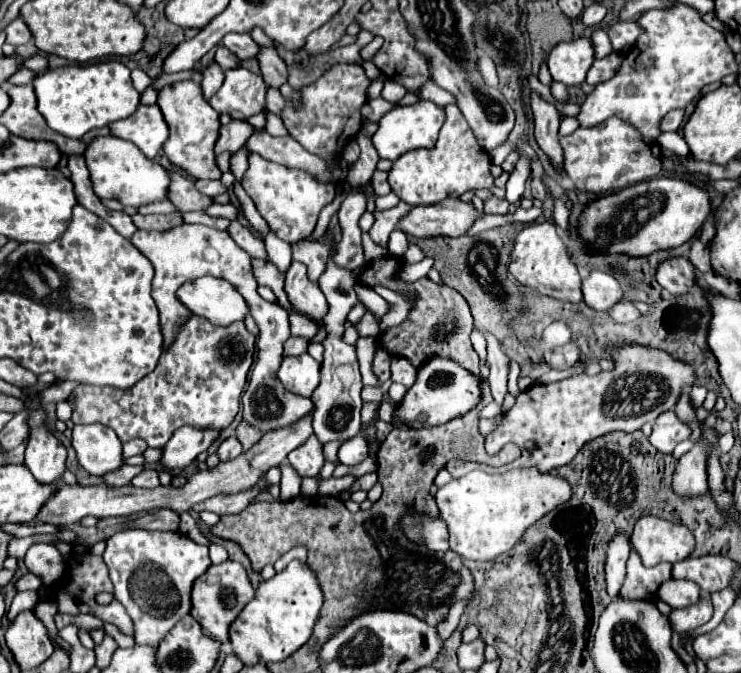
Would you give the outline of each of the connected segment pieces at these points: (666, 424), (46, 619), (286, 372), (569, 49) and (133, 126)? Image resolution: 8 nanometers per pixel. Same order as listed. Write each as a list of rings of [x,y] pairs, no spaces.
[[[673,410],[661,414],[661,418],[657,418],[657,422],[653,424],[653,432],[649,436],[649,442],[663,454],[671,454],[673,448],[687,440],[691,436],[691,426],[685,424],[681,418],[677,418],[677,414]]]
[[[40,601],[38,606],[35,607],[35,613],[46,626],[48,635],[55,639],[56,644],[59,644],[59,646],[61,646],[61,648],[65,648],[65,650],[69,650],[69,644],[67,644],[65,640],[61,640],[61,638],[59,638],[59,634],[57,634],[57,627],[54,621],[54,617],[56,612],[58,612],[58,607],[54,604],[56,604],[55,601]]]
[[[307,352],[301,356],[287,356],[283,358],[283,364],[279,368],[279,380],[289,392],[309,398],[317,388],[319,370],[321,364]]]
[[[591,38],[559,42],[547,58],[547,66],[551,66],[551,76],[565,86],[579,86],[585,80],[593,62],[595,48]]]
[[[141,104],[137,108],[137,114],[133,114],[133,118],[111,122],[109,130],[117,138],[133,142],[151,160],[157,156],[157,152],[161,150],[163,142],[169,136],[163,114],[155,104],[153,106]]]

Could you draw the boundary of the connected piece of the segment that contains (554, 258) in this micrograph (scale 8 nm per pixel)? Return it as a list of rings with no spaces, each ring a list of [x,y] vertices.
[[[543,222],[543,224],[531,224],[525,230],[519,232],[515,240],[515,248],[511,252],[511,264],[509,272],[513,278],[523,284],[529,290],[535,290],[543,296],[551,296],[563,302],[575,302],[579,304],[583,300],[581,296],[581,276],[577,272],[577,266],[571,262],[563,240],[557,236],[555,224]]]

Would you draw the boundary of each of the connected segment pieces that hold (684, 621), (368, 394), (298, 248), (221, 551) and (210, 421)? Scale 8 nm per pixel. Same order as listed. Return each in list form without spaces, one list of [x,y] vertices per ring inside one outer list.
[[[705,594],[705,598],[701,598],[701,602],[697,602],[697,606],[689,606],[689,608],[681,608],[681,610],[671,610],[669,622],[671,622],[671,628],[683,638],[691,630],[695,630],[695,628],[703,626],[705,622],[709,622],[711,616],[713,616],[711,598]]]
[[[388,380],[380,387],[363,386],[361,390],[362,401],[381,403],[383,401],[383,395],[388,392],[391,384],[391,380]]]
[[[307,238],[307,240],[293,242],[291,244],[291,250],[293,250],[293,260],[303,262],[307,266],[309,278],[311,280],[319,280],[319,276],[325,270],[325,262],[327,262],[329,248],[325,244],[319,244],[319,242]]]
[[[212,544],[209,546],[209,556],[212,564],[220,564],[226,561],[229,556],[225,548],[219,544]]]
[[[189,316],[179,326],[173,344],[163,352],[157,370],[141,378],[137,386],[131,386],[129,390],[113,390],[103,386],[77,386],[73,390],[75,400],[71,404],[73,408],[71,420],[75,424],[101,422],[103,426],[113,428],[121,442],[127,442],[131,438],[141,438],[149,446],[165,446],[173,436],[173,432],[183,424],[201,426],[201,428],[227,428],[233,422],[235,414],[239,412],[241,392],[247,382],[249,368],[253,364],[253,354],[255,354],[255,336],[247,332],[243,322],[233,322],[229,326],[215,326],[201,316]]]

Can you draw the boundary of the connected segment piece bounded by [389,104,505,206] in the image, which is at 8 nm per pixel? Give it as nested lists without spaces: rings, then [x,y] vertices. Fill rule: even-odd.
[[[449,104],[445,110],[445,122],[439,132],[439,140],[433,148],[421,148],[403,154],[393,162],[389,172],[391,190],[407,204],[437,204],[445,198],[459,198],[467,190],[485,188],[491,190],[495,196],[503,196],[505,192],[495,188],[495,180],[491,176],[491,158],[481,146],[477,146],[477,138],[473,138],[473,130],[455,104]]]

